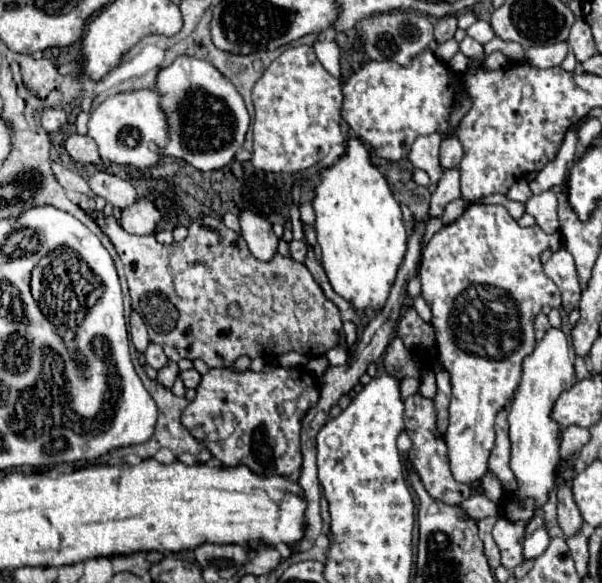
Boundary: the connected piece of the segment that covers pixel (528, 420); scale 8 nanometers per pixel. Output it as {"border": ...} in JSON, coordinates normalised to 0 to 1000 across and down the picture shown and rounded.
{"border":[[[914,561],[904,581],[894,585],[887,602],[867,619],[867,650],[844,698],[847,756],[850,756],[847,801],[860,822],[864,852],[884,852],[890,859],[890,873],[907,863],[930,791],[927,777],[930,729],[914,719],[914,705],[927,678],[953,660],[953,647],[957,647],[953,619],[947,616],[944,581],[934,564]]]}

